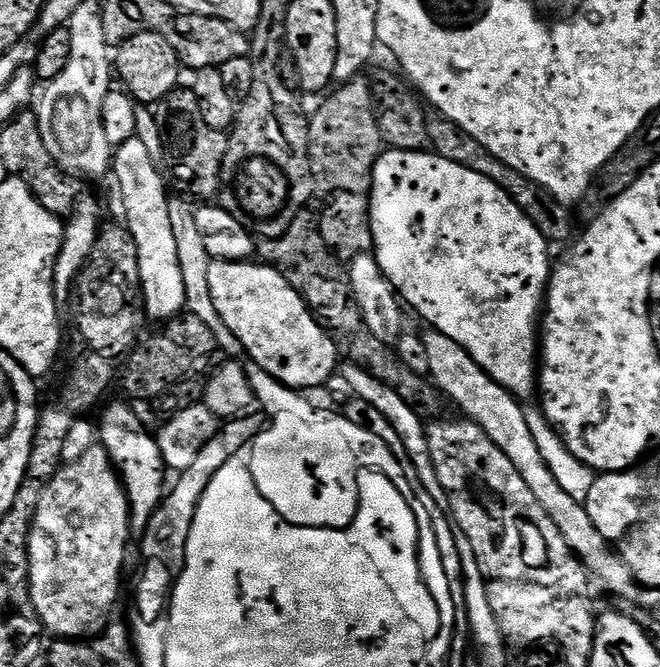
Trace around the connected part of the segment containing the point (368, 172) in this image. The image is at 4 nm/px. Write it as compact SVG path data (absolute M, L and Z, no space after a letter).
M367 75L355 76L345 81L333 96L325 95L316 113L311 113L308 121L308 153L312 163L312 175L335 192L349 192L367 197L372 190L372 175L380 157L385 151L384 135L380 133L380 123L376 117L376 103L372 97L372 85Z

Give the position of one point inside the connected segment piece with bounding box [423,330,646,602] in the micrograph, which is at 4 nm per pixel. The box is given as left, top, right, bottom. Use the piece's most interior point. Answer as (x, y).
(497, 412)

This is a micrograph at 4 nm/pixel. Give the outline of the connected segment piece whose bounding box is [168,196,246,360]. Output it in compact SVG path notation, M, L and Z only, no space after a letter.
M185 197L169 199L170 206L170 226L173 227L174 239L177 243L177 253L179 266L182 268L182 280L186 287L185 309L194 317L202 319L206 323L210 332L214 334L216 347L227 359L243 359L245 350L238 338L234 337L234 332L222 322L221 314L215 309L214 300L210 297L209 266L211 256L203 245L203 239L198 233L195 207Z

